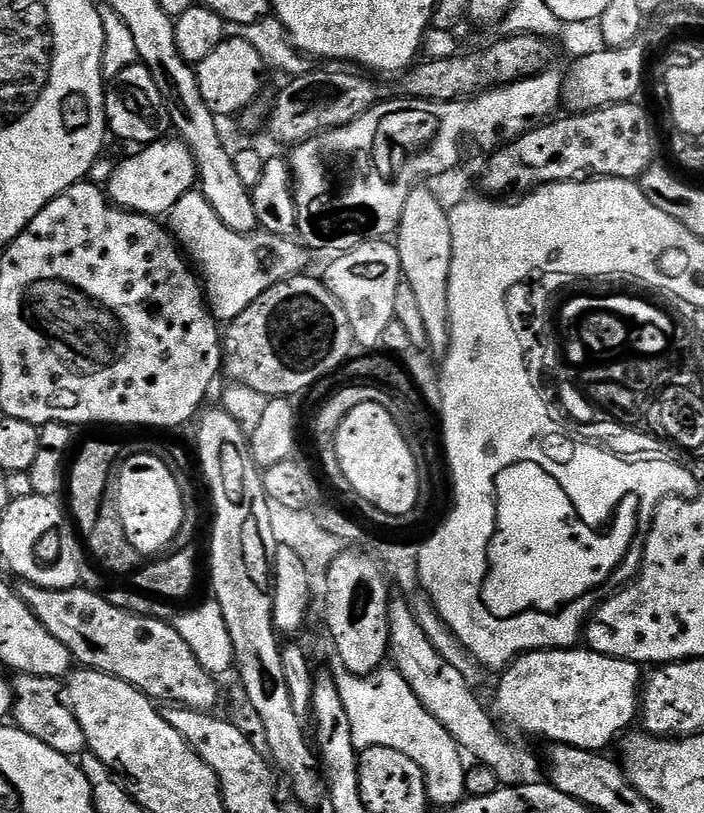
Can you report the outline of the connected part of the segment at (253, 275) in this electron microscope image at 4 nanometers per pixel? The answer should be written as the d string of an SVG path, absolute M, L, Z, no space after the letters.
M193 190L173 206L170 231L187 259L194 265L206 293L206 303L217 321L238 318L270 286L291 276L301 275L308 264L309 249L291 236L279 236L263 230L235 232L214 214L204 195Z

